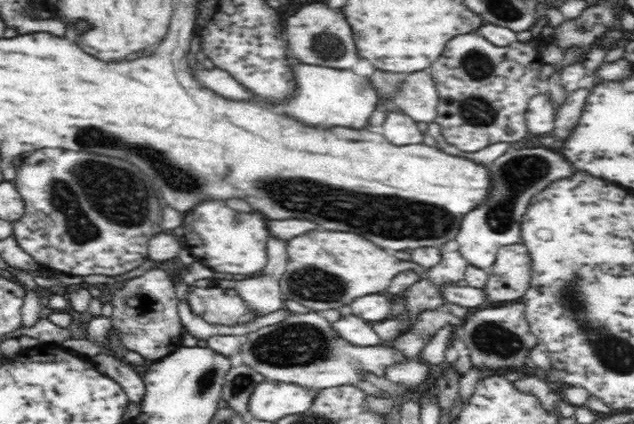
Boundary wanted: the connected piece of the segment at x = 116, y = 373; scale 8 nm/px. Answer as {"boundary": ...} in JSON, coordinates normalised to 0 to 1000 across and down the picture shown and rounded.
{"boundary":[[[177,771],[177,778],[170,783],[170,807],[156,816],[164,830],[151,835],[142,851],[161,882],[188,906],[203,946],[221,953],[227,943],[227,929],[230,929],[226,889],[213,880],[200,854],[169,830],[172,809],[186,802],[191,802],[191,788]]]}

